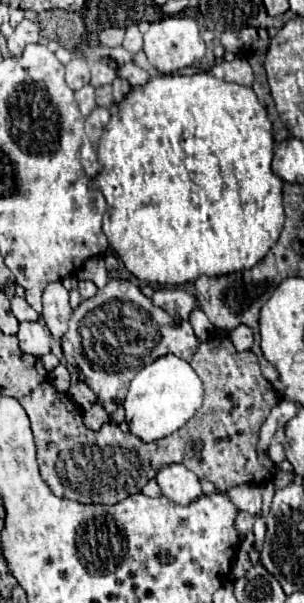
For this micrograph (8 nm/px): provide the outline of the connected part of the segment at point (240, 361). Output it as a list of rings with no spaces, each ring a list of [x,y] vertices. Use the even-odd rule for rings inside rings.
[[[216,335],[198,345],[190,367],[204,383],[204,403],[182,429],[154,443],[144,443],[132,433],[122,433],[122,429],[112,423],[104,423],[96,433],[86,429],[76,403],[66,393],[58,393],[48,381],[24,395],[20,405],[32,423],[40,475],[52,493],[86,505],[114,505],[128,495],[140,493],[144,483],[168,463],[184,463],[198,477],[212,481],[220,491],[244,483],[266,485],[272,473],[258,457],[258,439],[262,423],[272,407],[280,403],[280,397],[274,387],[262,379],[258,357],[252,351],[238,353],[228,335]]]

